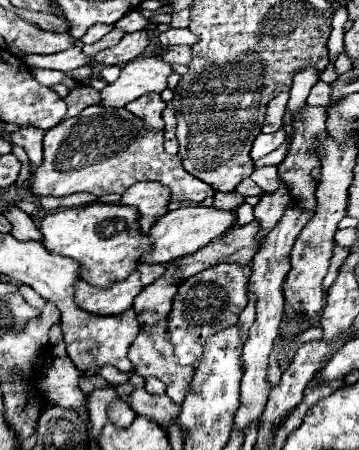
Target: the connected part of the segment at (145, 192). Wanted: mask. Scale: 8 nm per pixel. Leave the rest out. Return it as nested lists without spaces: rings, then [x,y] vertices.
[[[137,182],[125,190],[125,194],[121,196],[121,204],[137,208],[141,232],[147,234],[157,218],[167,212],[169,188],[159,182]]]

